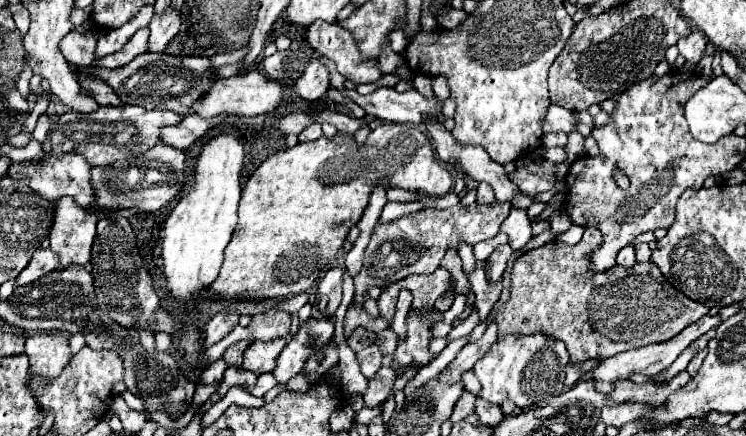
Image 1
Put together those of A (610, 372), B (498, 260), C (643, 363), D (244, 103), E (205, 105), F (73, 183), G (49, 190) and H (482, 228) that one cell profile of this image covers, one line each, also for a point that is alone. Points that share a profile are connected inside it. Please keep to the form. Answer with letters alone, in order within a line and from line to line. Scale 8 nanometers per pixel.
A C
B
D E
F G
H

